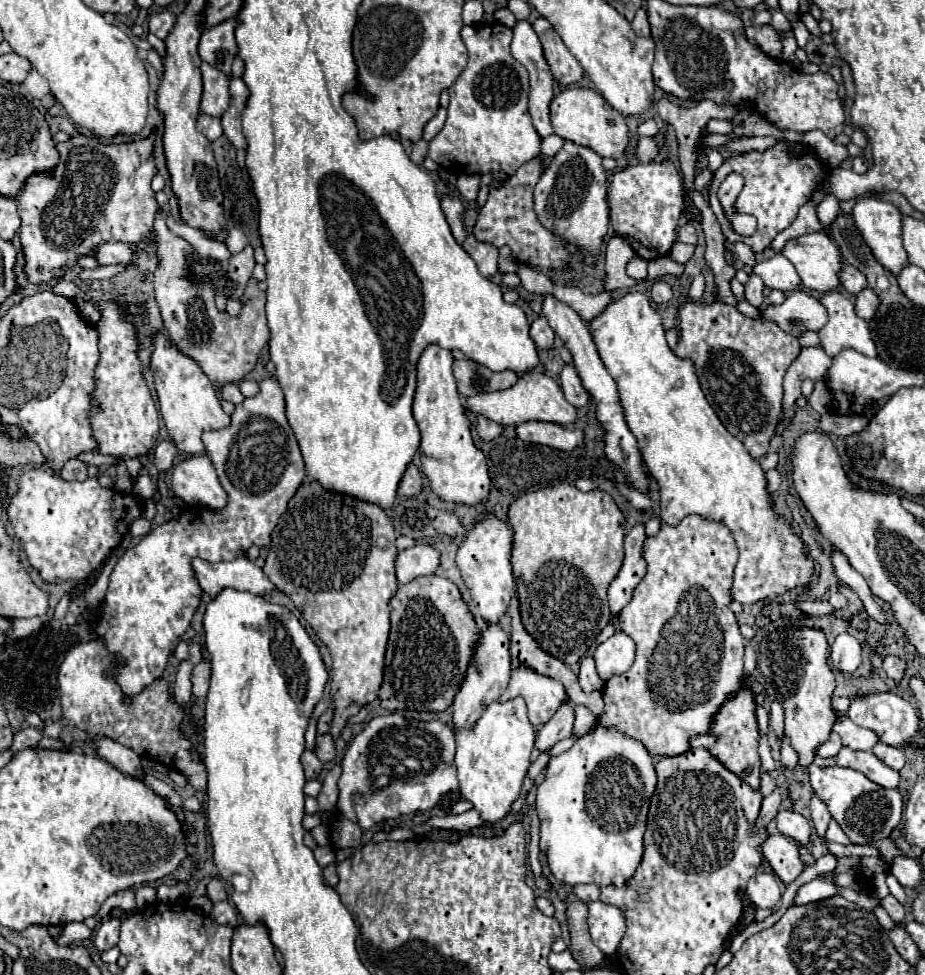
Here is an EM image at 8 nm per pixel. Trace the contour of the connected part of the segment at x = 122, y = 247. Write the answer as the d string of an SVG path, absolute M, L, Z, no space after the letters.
M105 242L95 250L95 260L105 266L105 264L125 264L133 262L137 256L137 250L133 244L125 242Z

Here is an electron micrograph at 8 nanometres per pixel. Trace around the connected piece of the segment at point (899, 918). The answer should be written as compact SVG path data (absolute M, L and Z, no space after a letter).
M885 896L883 900L881 900L881 906L887 910L887 914L891 916L891 920L893 922L897 922L897 924L901 924L903 922L903 918L905 918L905 908L895 900L895 896Z

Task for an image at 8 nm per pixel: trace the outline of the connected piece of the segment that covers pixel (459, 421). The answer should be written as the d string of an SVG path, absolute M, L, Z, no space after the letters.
M435 344L427 346L417 362L417 390L413 402L413 416L421 430L421 466L431 482L433 492L447 502L477 504L489 494L489 474L483 452L473 444L471 424L457 394L455 378L451 372L453 356Z

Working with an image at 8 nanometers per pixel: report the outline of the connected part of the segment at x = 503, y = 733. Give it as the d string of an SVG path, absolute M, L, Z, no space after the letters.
M513 698L509 702L489 704L473 728L455 730L455 742L455 766L461 794L475 806L485 822L501 820L521 792L535 742L535 730L527 720L525 700Z

